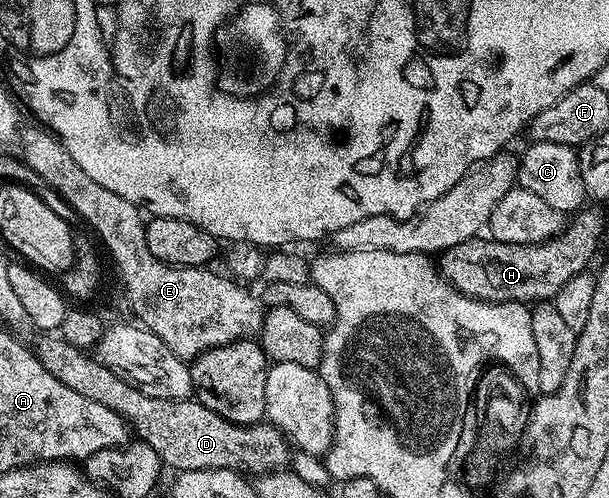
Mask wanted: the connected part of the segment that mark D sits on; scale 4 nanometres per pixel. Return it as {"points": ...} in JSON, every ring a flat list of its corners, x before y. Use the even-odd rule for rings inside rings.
{"points":[[63,337,41,339,44,340,38,345,35,344,34,350,42,361,42,365,46,365,46,369,50,373,54,373,54,377,58,377,58,381,62,381,62,385,70,385,70,389,82,393,82,397,90,397,90,401,99,401,101,405,106,405,106,409,114,409,114,413,121,415,134,432,135,438,150,445,150,449,154,449,154,453,158,453,161,464,165,468,173,467,173,472,176,473,194,469,230,469,247,473,252,477,259,477,273,471,285,470,289,466,290,444,273,423,261,421,252,423,248,427,239,427,237,423,228,423,222,417,218,417,218,413,206,409,206,405,202,405,195,397,186,399,150,397,146,393,142,393,140,388,133,383,128,383,125,379,110,373,91,354,70,345]]}

